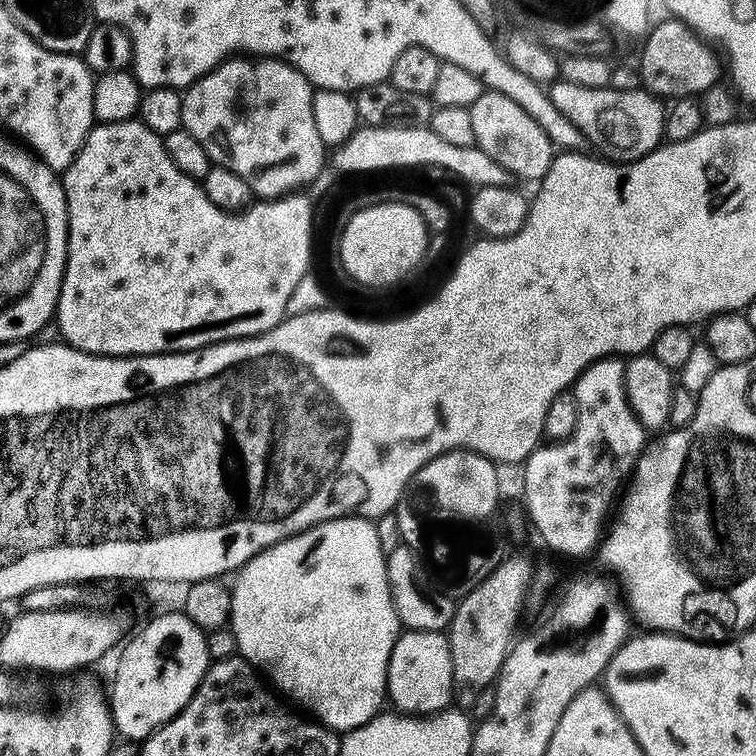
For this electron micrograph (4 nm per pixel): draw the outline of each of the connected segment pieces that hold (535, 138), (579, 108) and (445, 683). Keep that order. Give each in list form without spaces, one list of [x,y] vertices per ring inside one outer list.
[[[485,90],[482,98],[472,104],[471,110],[476,147],[490,154],[490,158],[494,158],[494,162],[512,173],[513,177],[543,181],[554,159],[554,146],[550,138],[546,138],[546,130],[542,130],[542,126],[538,126],[538,122],[534,122],[534,118],[530,118],[522,106],[510,102],[506,94]]]
[[[556,79],[546,88],[550,102],[582,130],[585,141],[597,148],[613,162],[637,160],[659,148],[664,135],[666,104],[661,97],[644,91],[643,87],[632,90],[616,90],[610,87],[590,90],[586,86],[574,86],[574,82]]]
[[[401,631],[390,654],[386,696],[397,713],[409,716],[430,716],[453,703],[450,646],[444,632]]]

